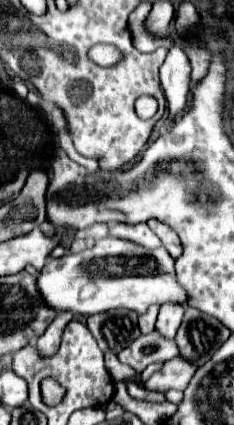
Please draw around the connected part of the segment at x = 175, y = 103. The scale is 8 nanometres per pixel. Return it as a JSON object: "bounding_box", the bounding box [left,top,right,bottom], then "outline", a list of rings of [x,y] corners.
{"bounding_box":[161,45,189,115],"outline":[[[171,45],[167,49],[167,59],[161,65],[161,87],[169,103],[169,115],[181,111],[187,95],[189,83],[189,59],[181,45]]]}

